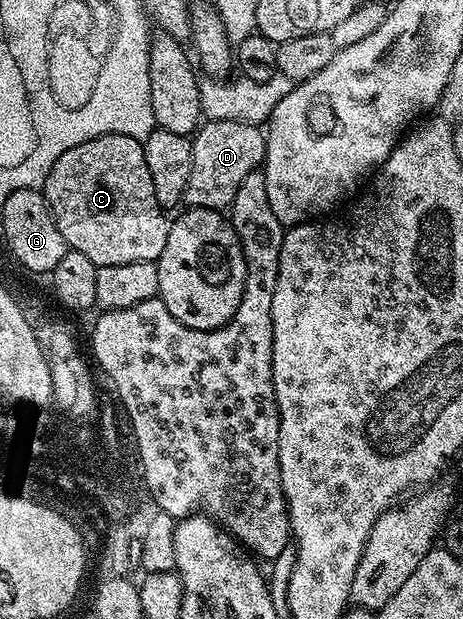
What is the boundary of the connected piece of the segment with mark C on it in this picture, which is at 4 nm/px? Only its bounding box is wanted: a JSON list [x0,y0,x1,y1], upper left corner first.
[41,134,169,266]

